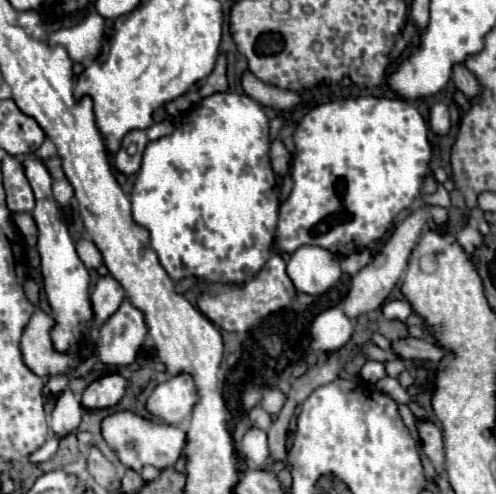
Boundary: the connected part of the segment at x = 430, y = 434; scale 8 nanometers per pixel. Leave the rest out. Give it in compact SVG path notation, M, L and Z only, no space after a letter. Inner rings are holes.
M417 419L417 433L419 433L419 445L423 453L429 457L429 461L435 467L437 477L445 475L443 459L445 459L445 445L441 429L431 419Z

